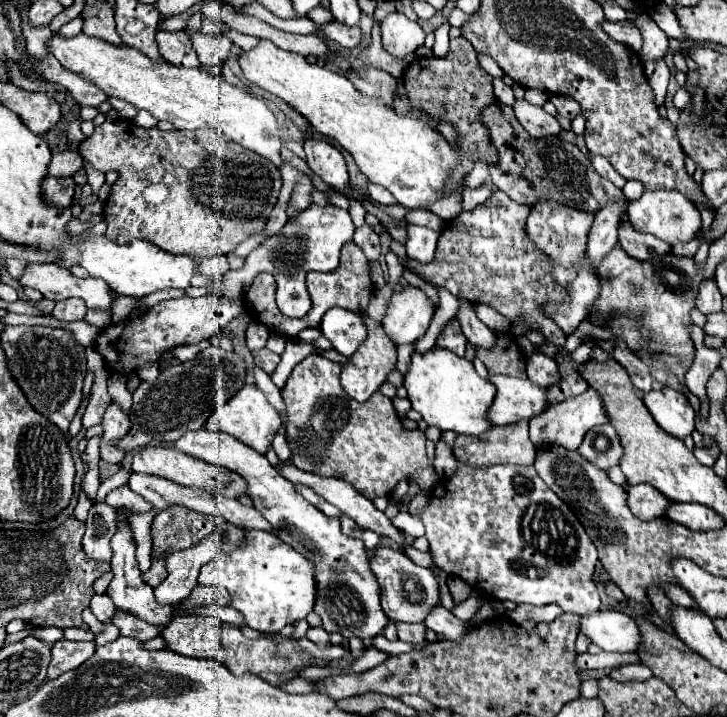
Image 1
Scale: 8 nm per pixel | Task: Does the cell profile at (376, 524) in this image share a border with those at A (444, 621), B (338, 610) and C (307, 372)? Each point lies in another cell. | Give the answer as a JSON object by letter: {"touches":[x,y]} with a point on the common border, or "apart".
{"A":"apart","B":{"touches":[283,476]},"C":{"touches":[333,477]}}

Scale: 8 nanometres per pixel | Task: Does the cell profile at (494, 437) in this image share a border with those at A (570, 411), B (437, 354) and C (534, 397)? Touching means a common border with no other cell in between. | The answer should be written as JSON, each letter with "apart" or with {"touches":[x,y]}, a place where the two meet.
{"A":{"touches":[530,439]},"B":{"touches":[473,435]},"C":{"touches":[509,425]}}

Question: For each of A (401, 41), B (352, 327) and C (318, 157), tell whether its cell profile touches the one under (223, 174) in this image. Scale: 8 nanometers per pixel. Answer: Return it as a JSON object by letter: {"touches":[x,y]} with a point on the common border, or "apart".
{"A":"apart","B":"apart","C":"apart"}

